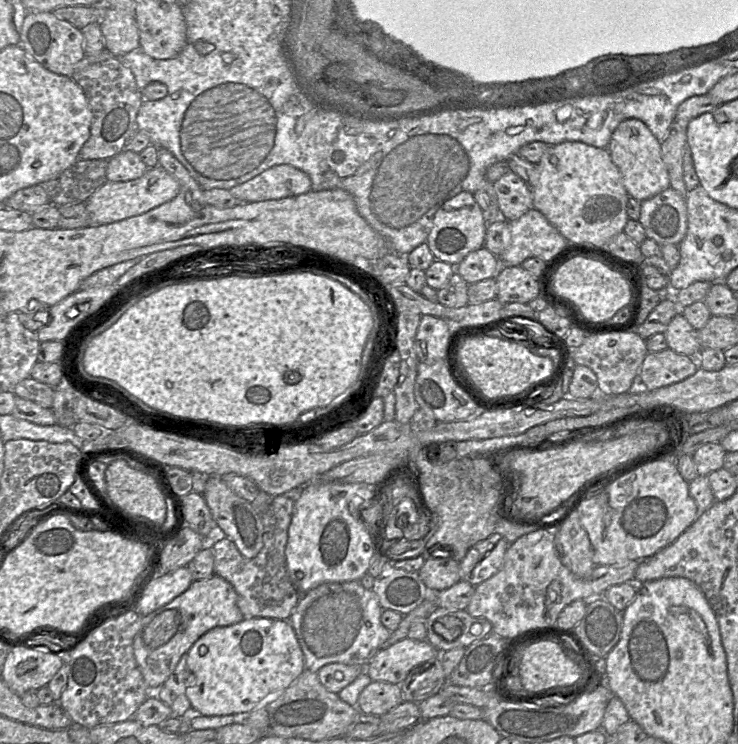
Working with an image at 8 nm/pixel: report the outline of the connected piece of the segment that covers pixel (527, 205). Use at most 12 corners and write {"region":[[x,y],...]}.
{"region":[[514,172],[493,188],[507,221],[533,208],[531,187]]}

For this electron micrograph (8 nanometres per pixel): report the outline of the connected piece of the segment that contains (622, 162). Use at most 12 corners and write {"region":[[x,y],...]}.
{"region":[[641,120],[622,121],[607,150],[629,197],[670,187],[661,143]]}

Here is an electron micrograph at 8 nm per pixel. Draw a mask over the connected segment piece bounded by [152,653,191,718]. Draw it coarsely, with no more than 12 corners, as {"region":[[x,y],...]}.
{"region":[[187,653],[152,692],[180,718],[191,708],[186,696]]}

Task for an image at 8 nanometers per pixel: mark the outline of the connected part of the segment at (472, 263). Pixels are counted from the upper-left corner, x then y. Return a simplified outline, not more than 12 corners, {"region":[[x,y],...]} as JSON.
{"region":[[484,246],[456,267],[468,283],[495,278],[500,260]]}

